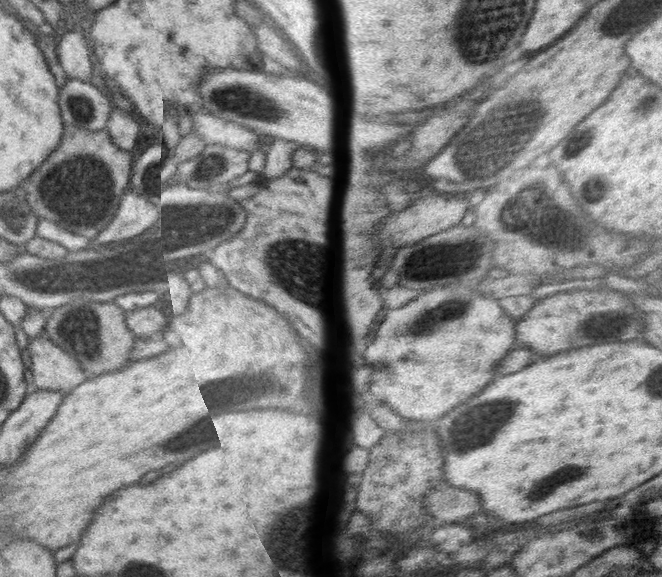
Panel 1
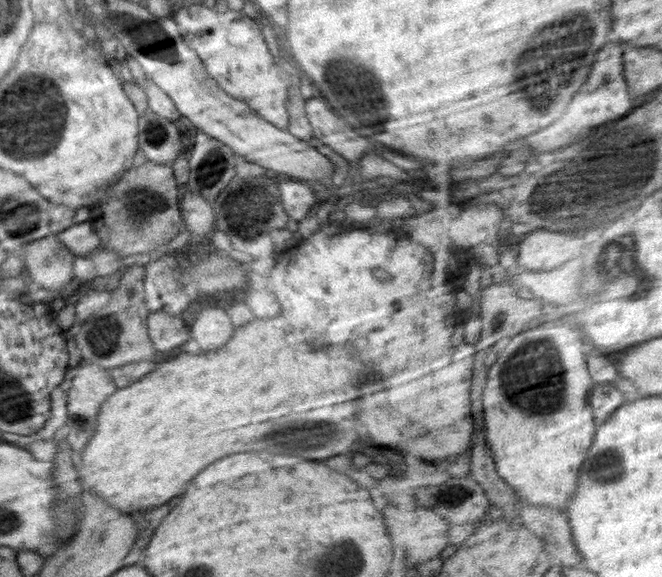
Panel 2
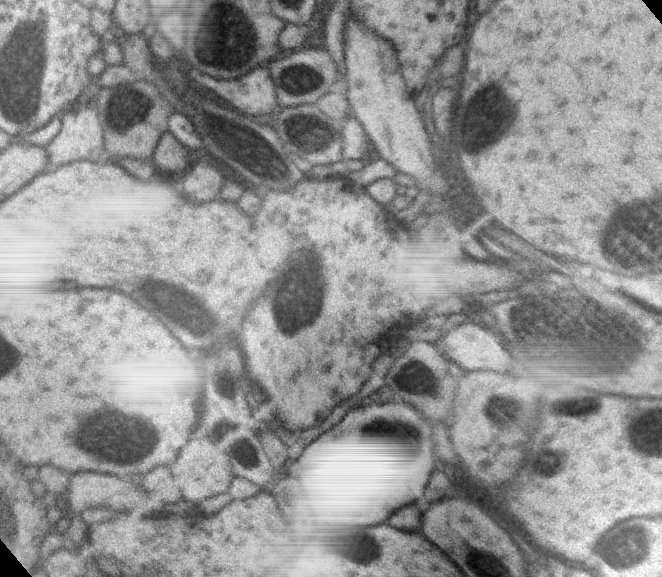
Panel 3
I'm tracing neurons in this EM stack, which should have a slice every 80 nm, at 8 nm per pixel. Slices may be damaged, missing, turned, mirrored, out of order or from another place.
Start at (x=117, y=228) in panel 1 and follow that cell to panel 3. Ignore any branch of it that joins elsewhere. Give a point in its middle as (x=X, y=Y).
(x=253, y=95)

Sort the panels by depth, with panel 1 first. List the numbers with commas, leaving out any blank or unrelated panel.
1, 3, 2

